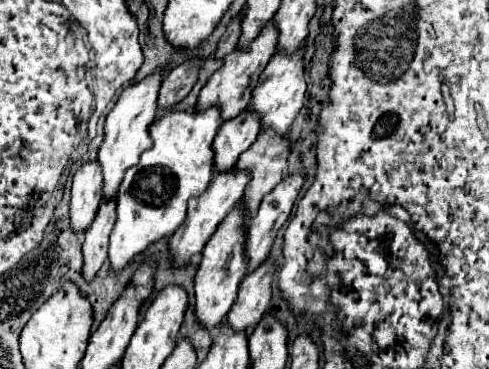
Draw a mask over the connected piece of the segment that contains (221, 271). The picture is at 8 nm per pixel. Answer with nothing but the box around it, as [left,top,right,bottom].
[195,210,247,330]

